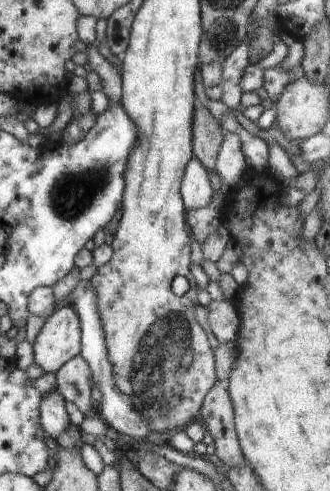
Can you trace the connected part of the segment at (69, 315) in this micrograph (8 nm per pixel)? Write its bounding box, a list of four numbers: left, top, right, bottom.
[34,301,81,373]

